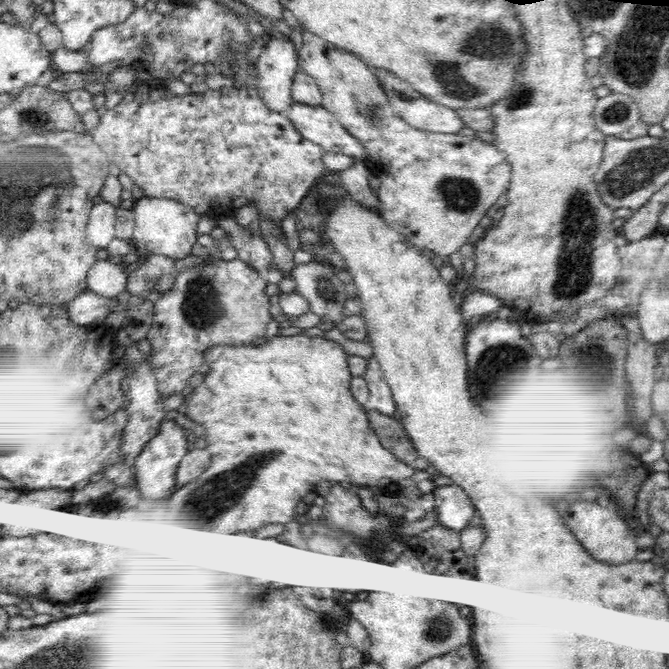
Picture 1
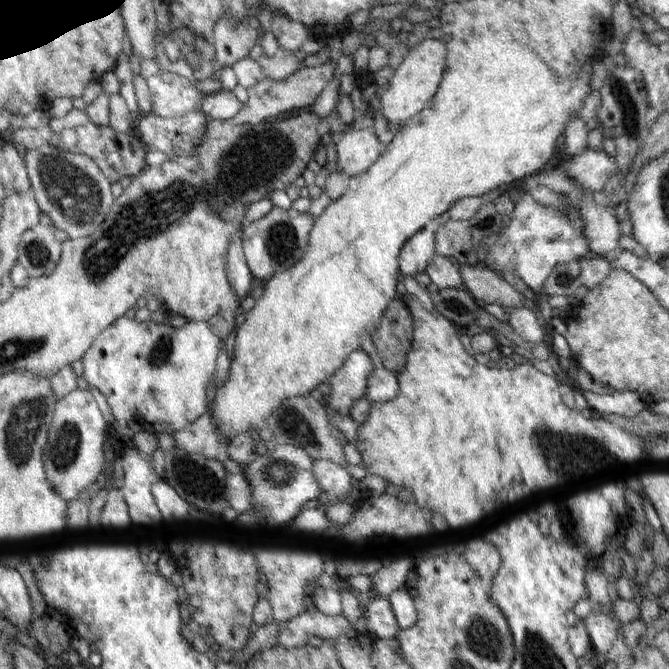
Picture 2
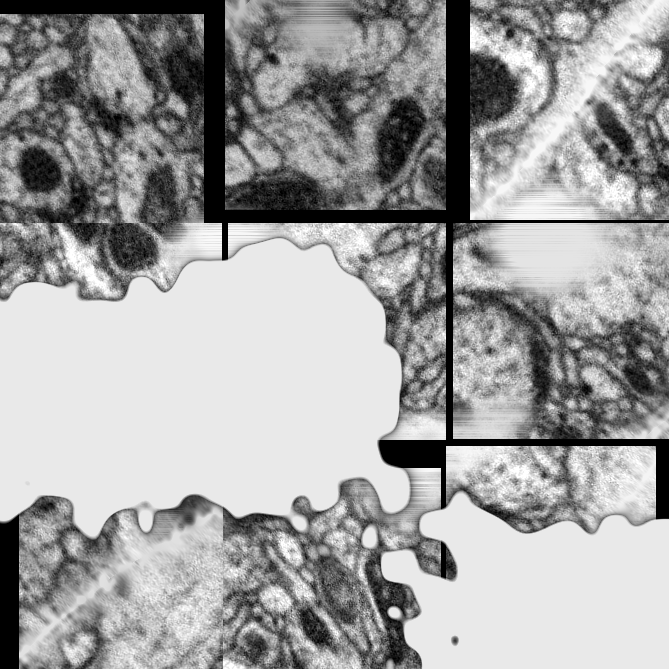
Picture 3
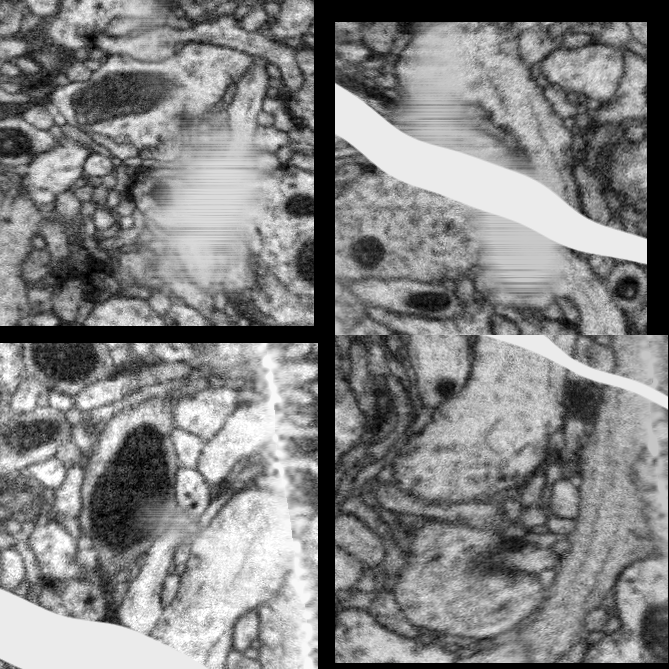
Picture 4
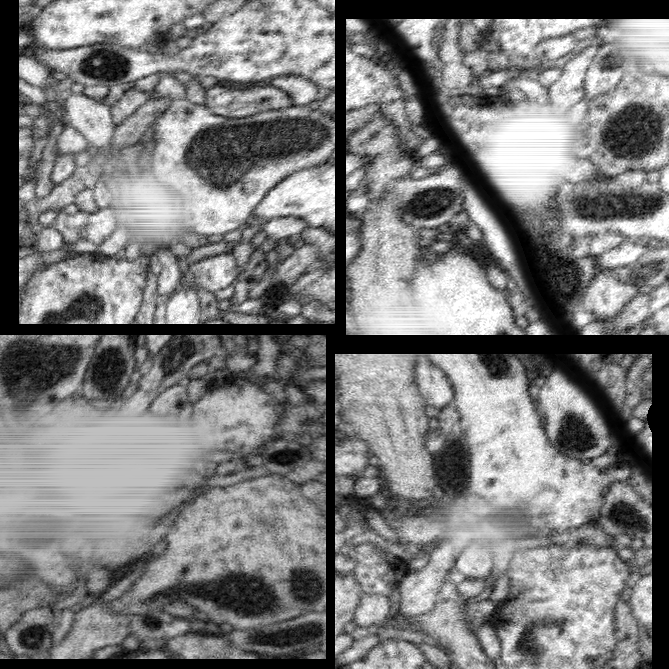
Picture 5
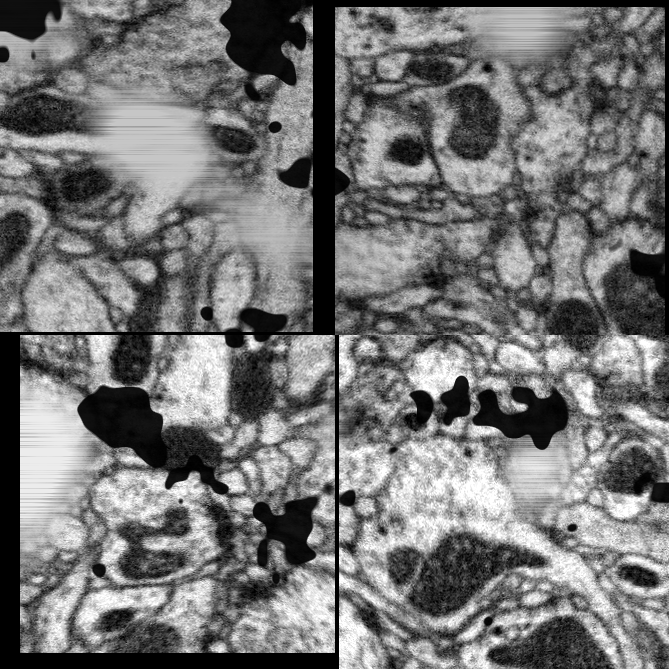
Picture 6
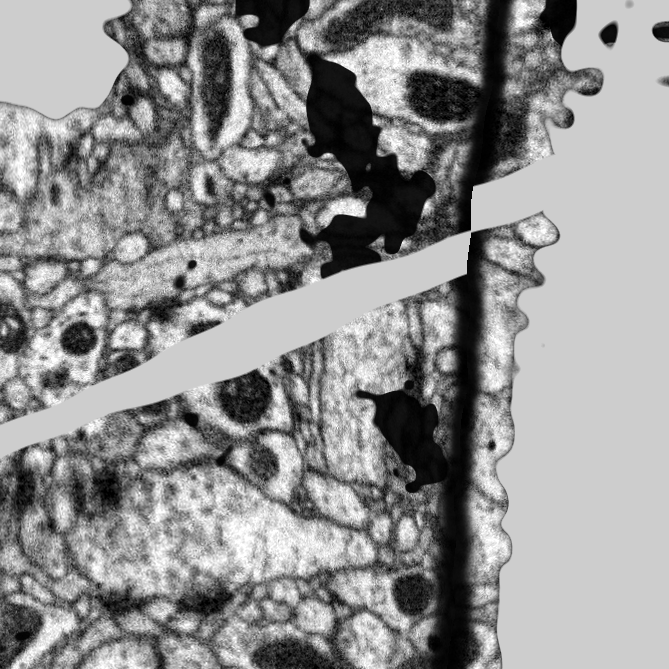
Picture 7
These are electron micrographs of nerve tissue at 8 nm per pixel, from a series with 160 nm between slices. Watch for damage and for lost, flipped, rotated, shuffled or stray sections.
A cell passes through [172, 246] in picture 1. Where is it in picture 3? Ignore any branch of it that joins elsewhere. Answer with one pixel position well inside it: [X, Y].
[152, 177]

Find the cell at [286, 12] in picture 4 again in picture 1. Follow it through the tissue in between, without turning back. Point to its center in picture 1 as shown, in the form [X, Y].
[102, 228]

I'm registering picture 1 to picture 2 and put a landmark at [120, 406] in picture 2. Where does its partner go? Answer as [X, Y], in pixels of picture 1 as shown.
[418, 151]

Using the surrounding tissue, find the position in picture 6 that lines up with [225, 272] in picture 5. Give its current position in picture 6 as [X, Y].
[468, 236]

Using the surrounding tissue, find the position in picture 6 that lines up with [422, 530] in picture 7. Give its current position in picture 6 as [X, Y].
[520, 332]

